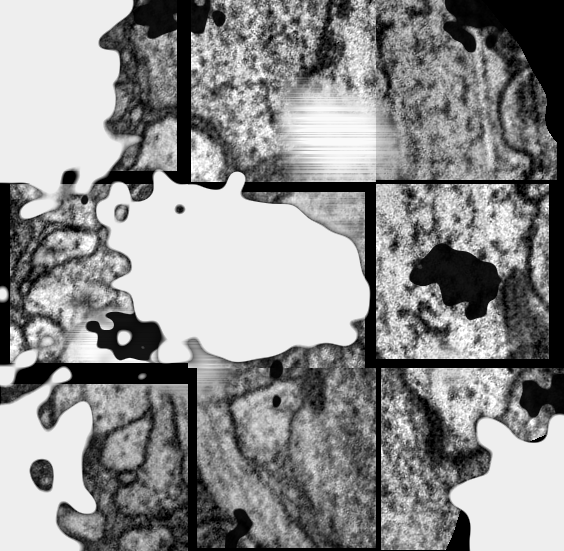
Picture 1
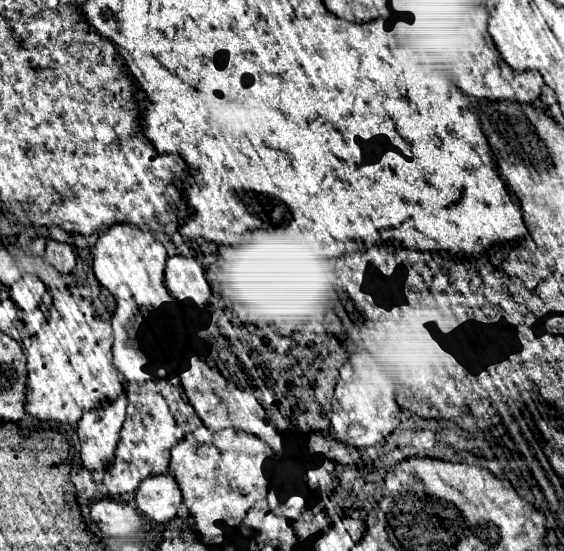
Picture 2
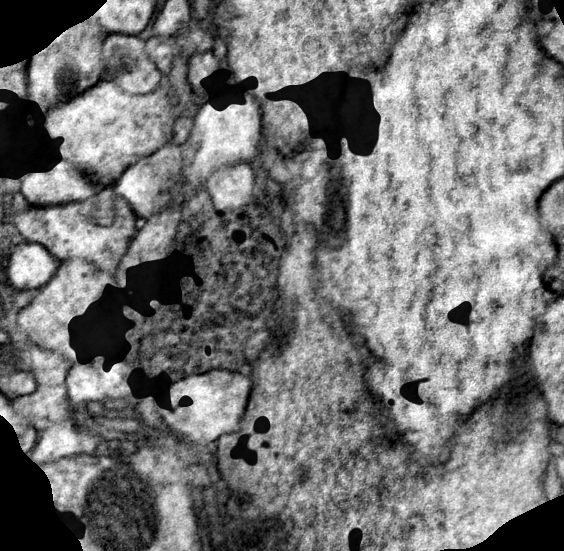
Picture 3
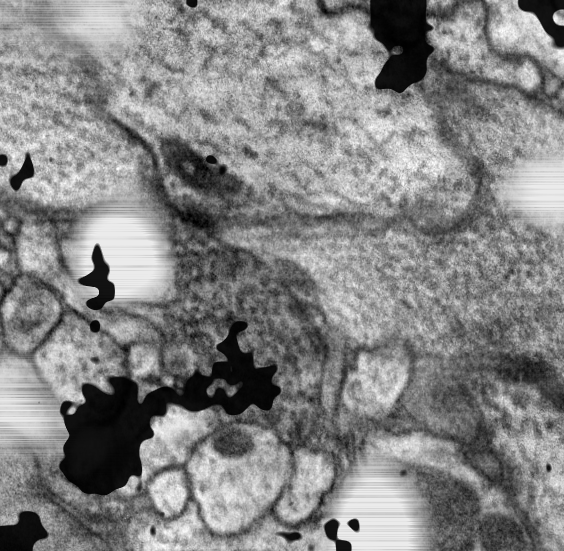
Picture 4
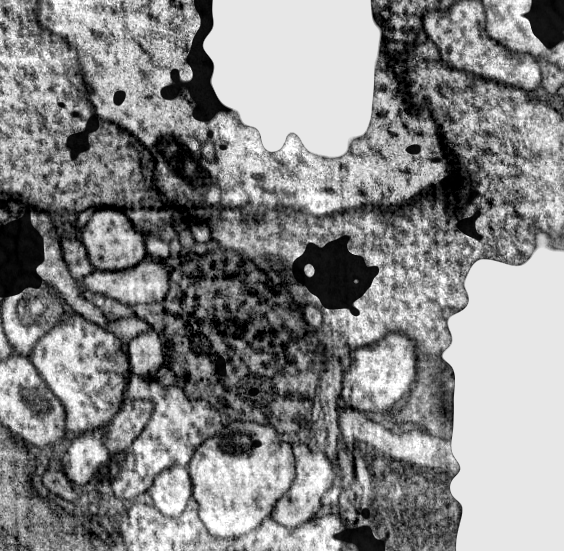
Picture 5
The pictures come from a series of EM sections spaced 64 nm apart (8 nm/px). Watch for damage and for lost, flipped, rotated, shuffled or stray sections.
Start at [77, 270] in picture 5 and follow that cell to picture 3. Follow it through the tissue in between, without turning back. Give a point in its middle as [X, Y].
[203, 70]

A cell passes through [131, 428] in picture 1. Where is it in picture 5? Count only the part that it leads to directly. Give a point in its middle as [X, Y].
[314, 474]

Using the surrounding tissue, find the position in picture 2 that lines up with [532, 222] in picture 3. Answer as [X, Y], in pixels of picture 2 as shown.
[345, 28]

